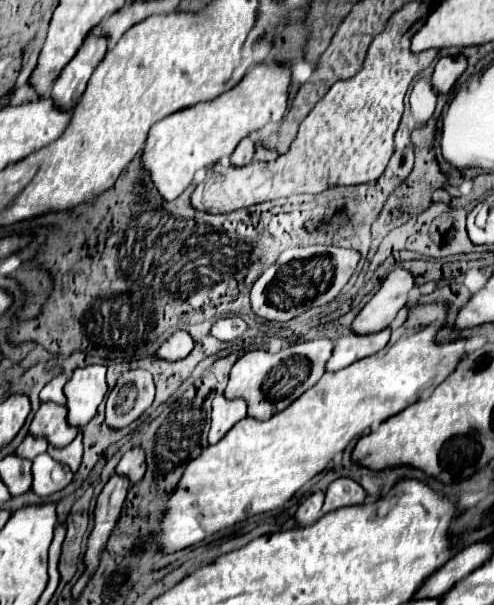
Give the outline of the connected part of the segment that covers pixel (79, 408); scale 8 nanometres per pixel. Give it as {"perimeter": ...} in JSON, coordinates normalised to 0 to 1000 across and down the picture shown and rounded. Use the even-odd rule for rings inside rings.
{"perimeter":[[[180,603],[152,610],[148,623],[132,636],[136,656],[136,696],[140,702],[168,709],[196,683],[200,666],[217,650],[217,607],[209,603]]]}

